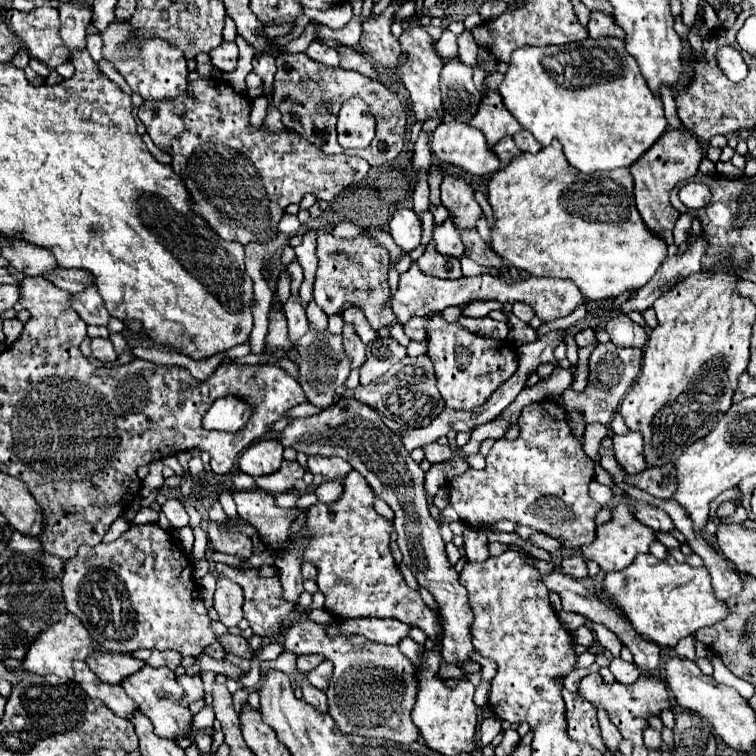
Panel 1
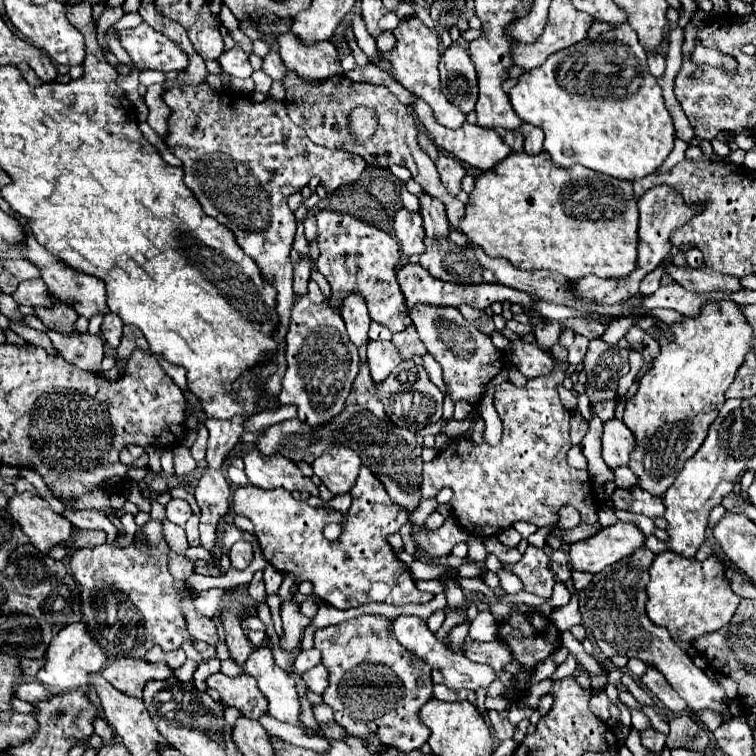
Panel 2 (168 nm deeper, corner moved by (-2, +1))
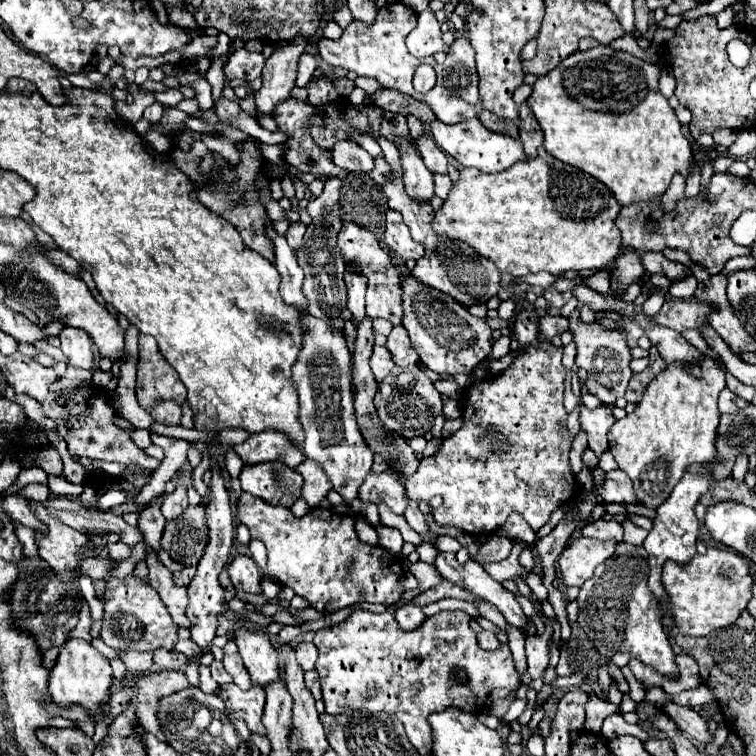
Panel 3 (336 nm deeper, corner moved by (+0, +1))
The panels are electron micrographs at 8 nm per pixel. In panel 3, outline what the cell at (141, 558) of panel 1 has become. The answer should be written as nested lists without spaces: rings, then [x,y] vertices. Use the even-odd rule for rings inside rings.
[[[87,557],[81,561],[81,573],[89,575],[93,581],[105,579],[109,581],[109,587],[103,597],[105,605],[105,615],[103,615],[103,629],[101,629],[101,639],[113,649],[137,649],[137,651],[155,651],[159,647],[163,649],[173,649],[177,643],[177,625],[171,621],[171,615],[167,607],[163,605],[159,593],[145,585],[143,581],[135,579],[129,575],[127,579],[115,579],[109,575],[111,559],[99,561],[97,557]]]

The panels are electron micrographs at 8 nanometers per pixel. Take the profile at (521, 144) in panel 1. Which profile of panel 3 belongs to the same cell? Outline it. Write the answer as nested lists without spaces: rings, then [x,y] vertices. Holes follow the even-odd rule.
[[[523,103],[519,107],[519,139],[523,143],[525,155],[529,159],[537,157],[537,149],[543,145],[543,131],[541,131],[533,111],[529,111],[527,103]]]

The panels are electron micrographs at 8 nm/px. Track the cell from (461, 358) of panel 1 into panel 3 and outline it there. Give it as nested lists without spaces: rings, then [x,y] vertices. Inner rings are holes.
[[[405,277],[401,281],[401,289],[403,289],[401,325],[407,329],[411,347],[417,351],[425,367],[429,367],[431,371],[449,371],[451,375],[471,373],[479,365],[479,361],[483,361],[491,353],[493,337],[487,319],[473,317],[451,295],[445,295],[443,291],[419,283],[419,279]]]

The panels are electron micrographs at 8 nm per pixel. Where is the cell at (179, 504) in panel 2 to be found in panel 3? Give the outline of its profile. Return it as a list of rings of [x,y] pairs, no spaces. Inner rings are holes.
[[[179,485],[173,493],[169,493],[169,495],[165,497],[165,503],[163,503],[161,511],[163,511],[165,519],[171,521],[171,519],[179,517],[179,515],[187,509],[187,505],[189,505],[189,503],[187,503],[187,487],[185,487],[185,485]]]

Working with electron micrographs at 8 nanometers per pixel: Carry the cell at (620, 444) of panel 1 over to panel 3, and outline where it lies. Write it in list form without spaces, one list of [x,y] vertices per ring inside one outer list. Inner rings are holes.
[[[581,405],[581,409],[579,409],[579,423],[581,423],[581,429],[587,433],[589,449],[597,457],[601,457],[603,451],[609,449],[607,433],[609,433],[611,425],[615,423],[615,417],[613,417],[611,407],[587,409],[585,405]]]

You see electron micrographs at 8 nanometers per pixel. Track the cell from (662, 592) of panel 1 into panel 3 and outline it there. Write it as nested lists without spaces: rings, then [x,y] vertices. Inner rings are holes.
[[[709,547],[705,555],[695,555],[685,565],[667,561],[663,567],[663,585],[669,595],[669,605],[661,607],[661,613],[665,627],[675,623],[671,635],[709,635],[715,629],[733,625],[753,597],[749,563],[743,555],[727,547]]]

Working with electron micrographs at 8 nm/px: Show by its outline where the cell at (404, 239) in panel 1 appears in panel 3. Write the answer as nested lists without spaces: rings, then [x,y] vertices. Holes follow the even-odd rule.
[[[387,211],[387,229],[385,229],[385,245],[397,253],[399,257],[403,257],[405,261],[407,259],[421,259],[425,255],[425,249],[421,247],[421,243],[415,243],[411,239],[411,233],[409,233],[409,227],[403,223],[401,219],[401,213],[397,211]]]

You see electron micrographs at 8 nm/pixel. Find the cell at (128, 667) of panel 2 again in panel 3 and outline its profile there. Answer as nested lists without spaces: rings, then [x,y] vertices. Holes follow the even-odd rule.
[[[161,671],[161,673],[147,673],[141,677],[133,677],[131,685],[135,687],[137,695],[131,701],[131,707],[137,709],[137,717],[139,723],[155,737],[165,739],[161,727],[159,727],[159,719],[153,711],[157,711],[157,705],[163,697],[173,695],[181,689],[189,687],[189,681],[185,677],[185,673],[179,671]]]

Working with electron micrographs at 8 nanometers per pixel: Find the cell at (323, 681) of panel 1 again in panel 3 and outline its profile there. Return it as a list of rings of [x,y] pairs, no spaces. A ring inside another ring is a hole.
[[[315,669],[305,673],[305,685],[307,685],[307,689],[313,693],[315,699],[321,699],[321,685],[319,685],[319,675],[317,675]]]

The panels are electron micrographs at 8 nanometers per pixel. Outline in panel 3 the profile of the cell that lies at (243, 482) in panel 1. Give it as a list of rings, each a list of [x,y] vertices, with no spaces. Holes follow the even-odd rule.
[[[229,449],[229,451],[225,453],[225,467],[227,467],[227,471],[229,471],[231,477],[239,477],[241,467],[243,467],[243,461],[239,459],[239,455],[237,455],[233,449]]]

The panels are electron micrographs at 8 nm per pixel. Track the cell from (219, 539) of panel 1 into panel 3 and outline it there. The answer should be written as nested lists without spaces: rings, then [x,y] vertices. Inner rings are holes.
[[[239,555],[227,565],[229,577],[237,591],[261,595],[261,571],[251,557]]]

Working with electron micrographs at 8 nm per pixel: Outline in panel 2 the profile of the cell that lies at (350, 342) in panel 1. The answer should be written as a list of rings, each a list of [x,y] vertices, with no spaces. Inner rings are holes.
[[[353,293],[343,301],[343,309],[341,309],[341,317],[345,321],[349,339],[357,345],[357,347],[365,347],[369,343],[369,323],[371,317],[367,313],[367,305],[363,301],[361,295]]]

